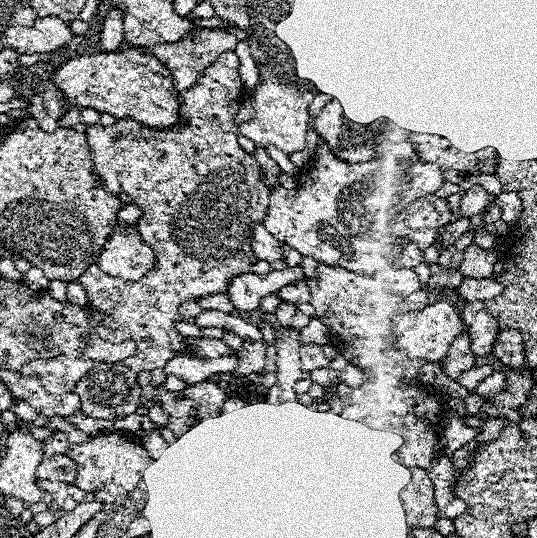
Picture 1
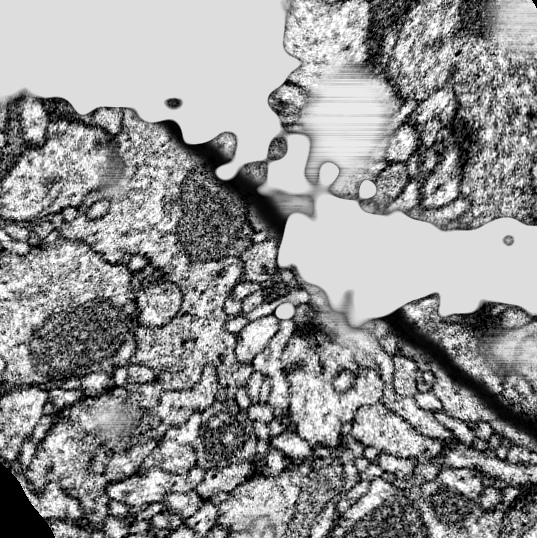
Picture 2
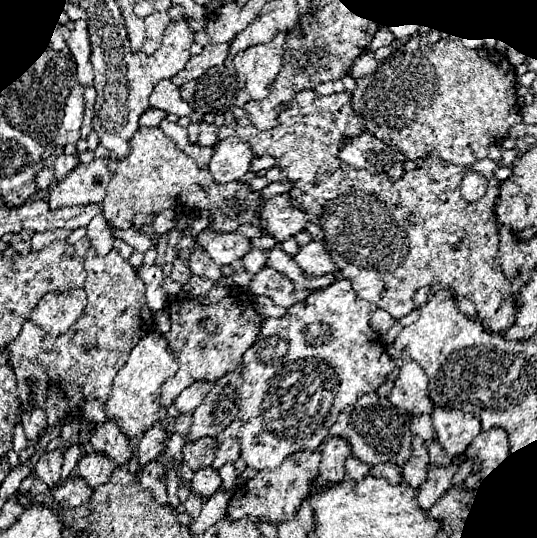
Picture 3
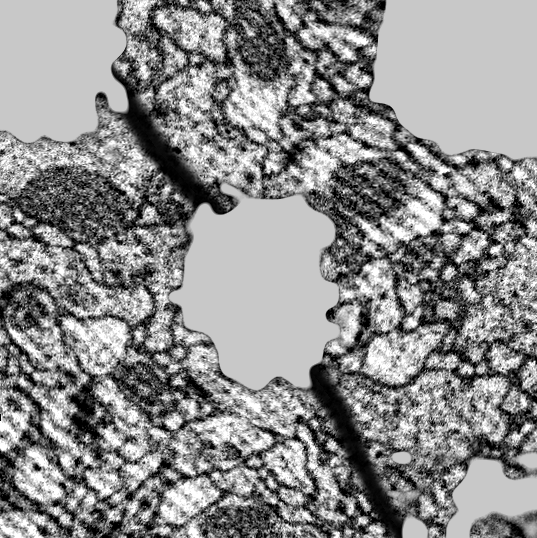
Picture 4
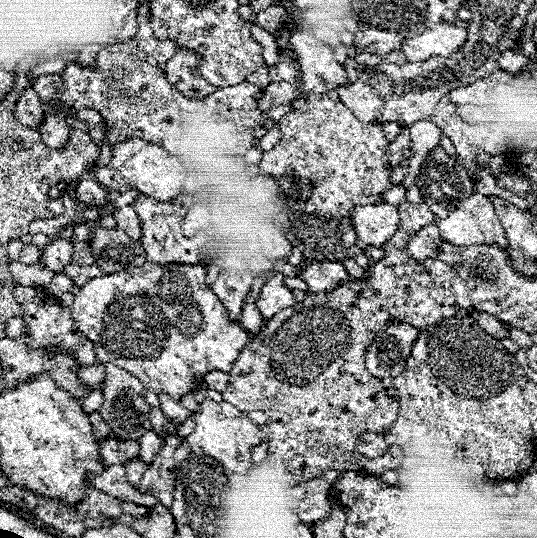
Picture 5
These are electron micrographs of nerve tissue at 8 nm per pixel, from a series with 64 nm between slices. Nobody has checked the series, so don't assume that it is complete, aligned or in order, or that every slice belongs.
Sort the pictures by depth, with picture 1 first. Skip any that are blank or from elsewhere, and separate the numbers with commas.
1, 2, 3, 5, 4

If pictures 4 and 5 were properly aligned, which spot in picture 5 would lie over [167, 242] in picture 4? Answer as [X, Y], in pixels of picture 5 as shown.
[392, 311]

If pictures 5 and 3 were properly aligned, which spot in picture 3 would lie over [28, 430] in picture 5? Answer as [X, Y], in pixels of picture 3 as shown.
[367, 537]

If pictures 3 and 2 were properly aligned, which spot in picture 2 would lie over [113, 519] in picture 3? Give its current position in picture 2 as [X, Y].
[507, 185]

